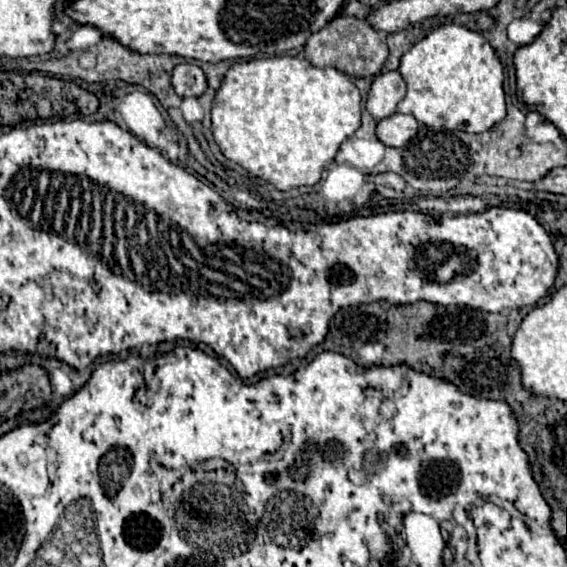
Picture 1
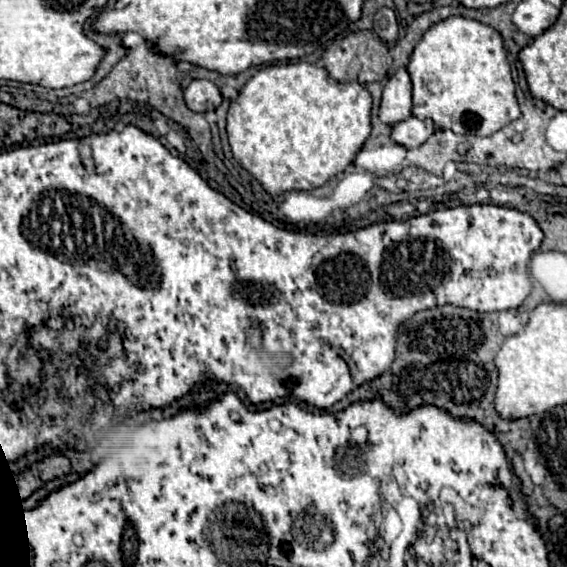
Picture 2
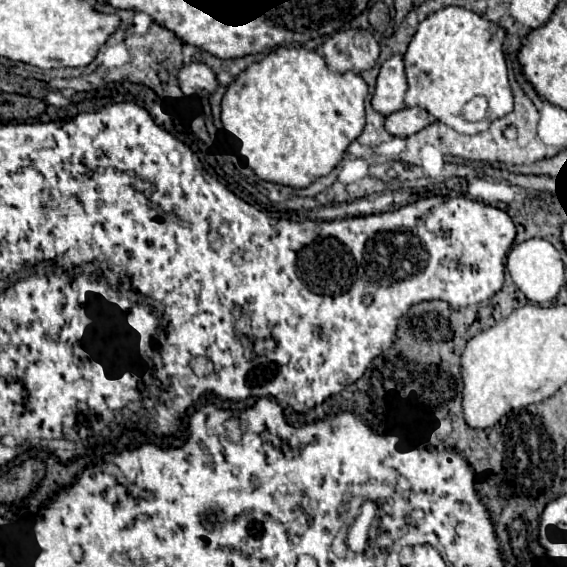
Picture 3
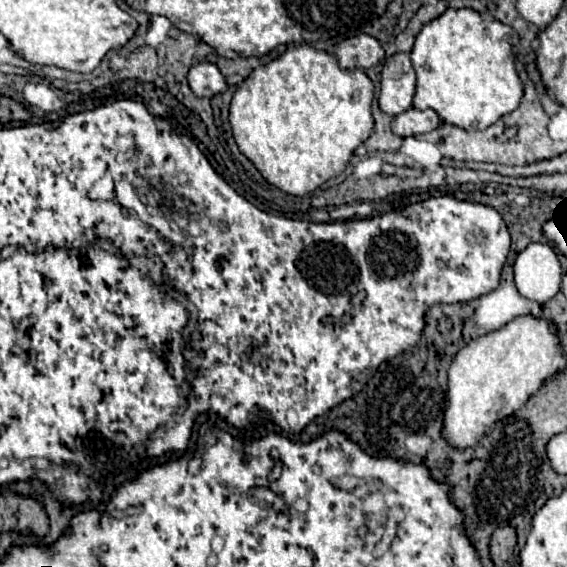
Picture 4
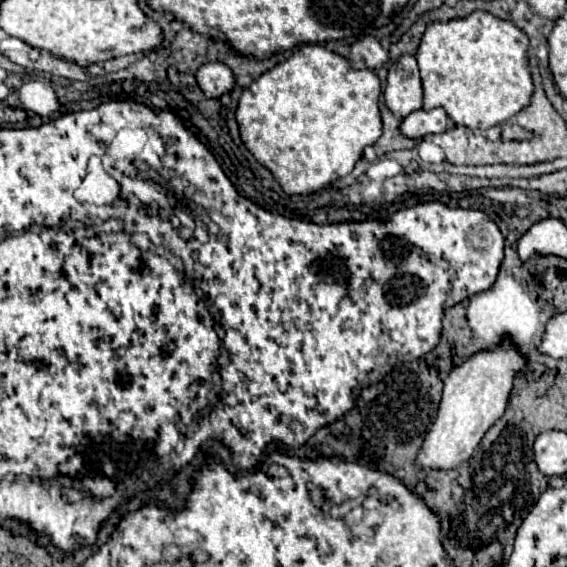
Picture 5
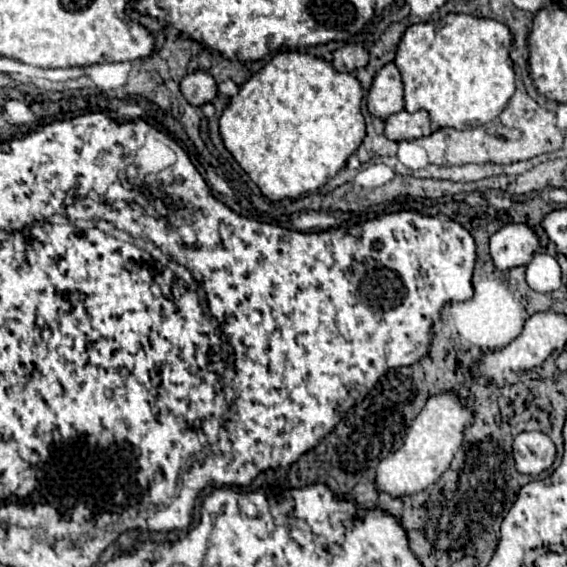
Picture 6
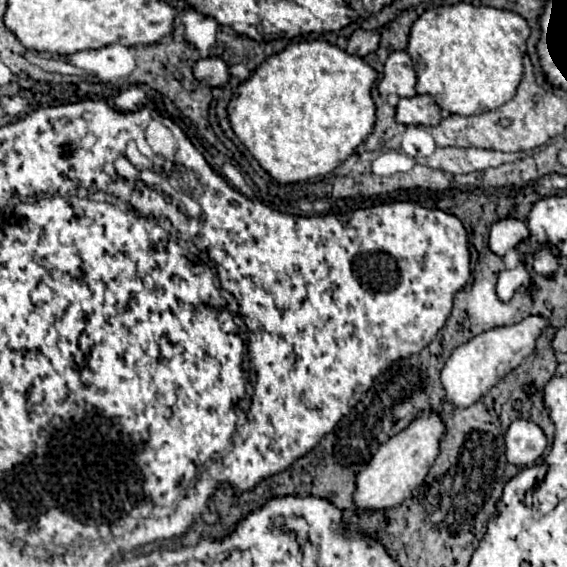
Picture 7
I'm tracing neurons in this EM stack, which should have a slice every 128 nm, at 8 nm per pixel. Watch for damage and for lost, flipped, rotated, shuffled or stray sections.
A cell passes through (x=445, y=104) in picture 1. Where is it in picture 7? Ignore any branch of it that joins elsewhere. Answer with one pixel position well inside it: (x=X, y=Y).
(x=469, y=58)

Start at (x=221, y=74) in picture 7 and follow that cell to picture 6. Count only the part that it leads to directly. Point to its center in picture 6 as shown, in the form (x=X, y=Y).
(x=200, y=88)

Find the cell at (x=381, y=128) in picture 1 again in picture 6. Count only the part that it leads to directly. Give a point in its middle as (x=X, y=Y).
(x=403, y=126)

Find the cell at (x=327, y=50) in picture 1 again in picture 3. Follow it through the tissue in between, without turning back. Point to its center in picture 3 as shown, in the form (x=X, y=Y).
(x=356, y=51)

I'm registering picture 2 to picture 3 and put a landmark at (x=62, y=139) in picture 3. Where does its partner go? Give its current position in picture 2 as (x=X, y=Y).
(x=76, y=159)

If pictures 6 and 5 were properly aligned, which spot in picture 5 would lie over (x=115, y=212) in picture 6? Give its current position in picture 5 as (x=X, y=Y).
(x=137, y=200)

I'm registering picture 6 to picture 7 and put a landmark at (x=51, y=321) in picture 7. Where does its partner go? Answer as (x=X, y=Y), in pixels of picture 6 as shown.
(x=50, y=338)

